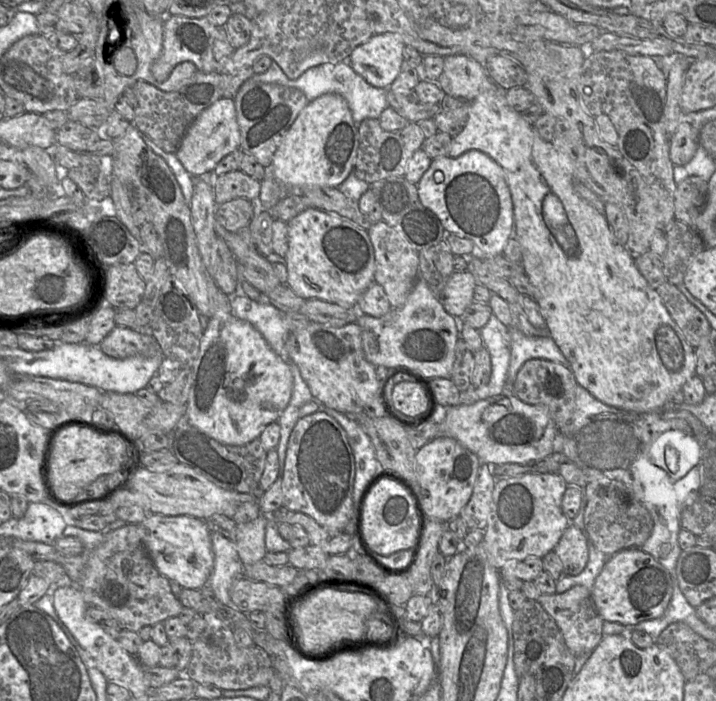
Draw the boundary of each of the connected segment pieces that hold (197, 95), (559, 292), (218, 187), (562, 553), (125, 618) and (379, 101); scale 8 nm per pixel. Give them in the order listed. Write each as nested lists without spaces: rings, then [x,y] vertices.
[[[197,71],[179,89],[171,92],[162,91],[142,80],[137,81],[132,88],[137,97],[137,106],[131,124],[166,152],[175,153],[198,115],[223,97],[224,75]]]
[[[499,87],[486,90],[469,102],[465,127],[458,135],[452,138],[447,156],[457,158],[470,150],[478,150],[487,154],[505,172],[513,203],[514,237],[519,242],[522,251],[520,263],[530,283],[535,288],[535,300],[540,306],[541,313],[550,331],[550,336],[568,360],[577,384],[587,389],[601,402],[626,410],[638,412],[652,411],[671,401],[673,394],[680,391],[684,383],[696,375],[694,348],[687,342],[681,329],[670,316],[657,291],[652,289],[641,275],[635,266],[634,258],[617,241],[605,217],[591,203],[581,198],[574,191],[574,164],[571,158],[558,151],[551,143],[543,140],[534,129],[534,126],[529,124],[520,113],[513,110],[507,104],[505,90]]]
[[[236,170],[215,176],[212,179],[212,187],[218,205],[237,198],[243,198],[257,204],[261,181]]]
[[[570,523],[553,550],[560,558],[564,575],[576,576],[585,568],[588,557],[588,538]]]
[[[127,524],[122,528],[110,531],[109,533],[106,534],[105,540],[102,544],[100,544],[98,547],[94,548],[91,551],[85,550],[85,556],[86,556],[86,566],[83,575],[79,583],[74,583],[74,584],[77,585],[77,587],[80,589],[88,605],[93,605],[95,607],[99,607],[107,611],[113,618],[115,618],[121,624],[124,630],[138,632],[140,629],[142,629],[145,626],[154,626],[157,623],[163,623],[163,621],[165,621],[168,618],[179,616],[183,608],[183,605],[179,601],[178,597],[174,595],[172,591],[172,582],[170,582],[168,578],[163,576],[157,570],[153,561],[147,554],[146,549],[141,541],[141,527],[139,526],[139,524]]]
[[[273,61],[267,71],[261,74],[254,74],[252,80],[299,89],[305,94],[309,102],[324,94],[338,94],[346,100],[352,118],[357,126],[365,119],[379,119],[383,110],[389,107],[387,102],[387,89],[371,86],[347,62],[322,64],[306,70],[297,79],[290,80],[279,65]]]

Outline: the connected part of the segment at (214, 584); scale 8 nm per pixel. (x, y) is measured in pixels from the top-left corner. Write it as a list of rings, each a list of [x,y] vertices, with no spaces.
[[[218,532],[211,533],[213,544],[213,569],[208,579],[208,585],[215,593],[215,599],[226,606],[233,606],[230,589],[239,576],[243,576],[243,564],[238,557],[235,543]]]

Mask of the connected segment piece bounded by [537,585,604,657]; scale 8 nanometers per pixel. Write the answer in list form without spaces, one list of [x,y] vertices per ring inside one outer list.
[[[581,585],[573,586],[563,593],[541,594],[537,599],[543,609],[554,619],[559,627],[568,649],[577,657],[592,650],[604,637],[604,620],[596,611],[591,591]]]

